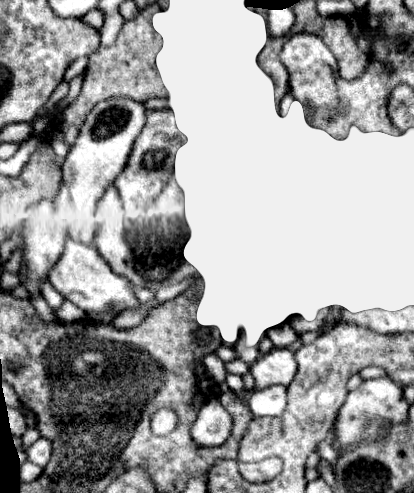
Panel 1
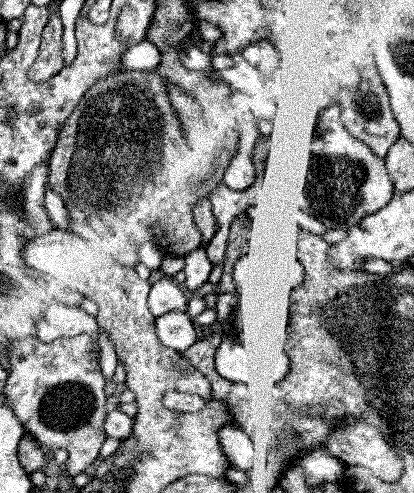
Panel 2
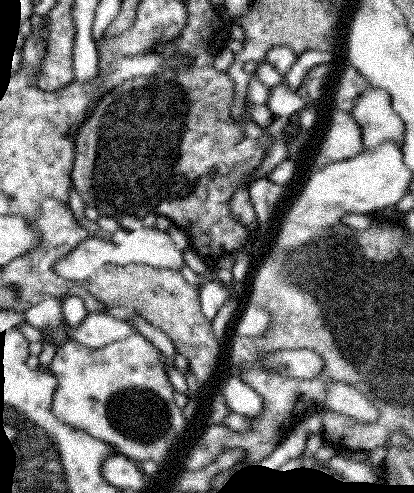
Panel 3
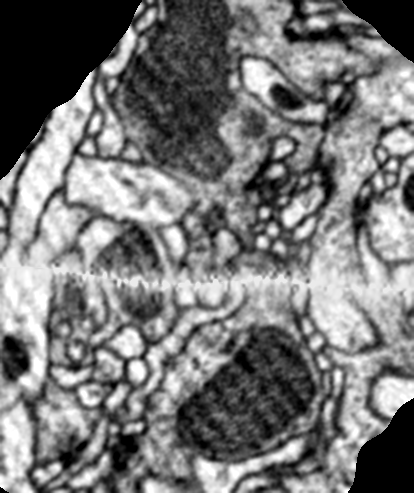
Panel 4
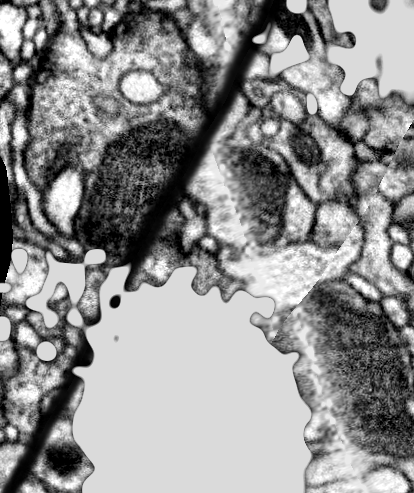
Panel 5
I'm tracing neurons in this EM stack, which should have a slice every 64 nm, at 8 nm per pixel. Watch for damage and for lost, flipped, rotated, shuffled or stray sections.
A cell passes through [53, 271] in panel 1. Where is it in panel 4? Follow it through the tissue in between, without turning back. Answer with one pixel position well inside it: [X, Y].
[116, 187]

